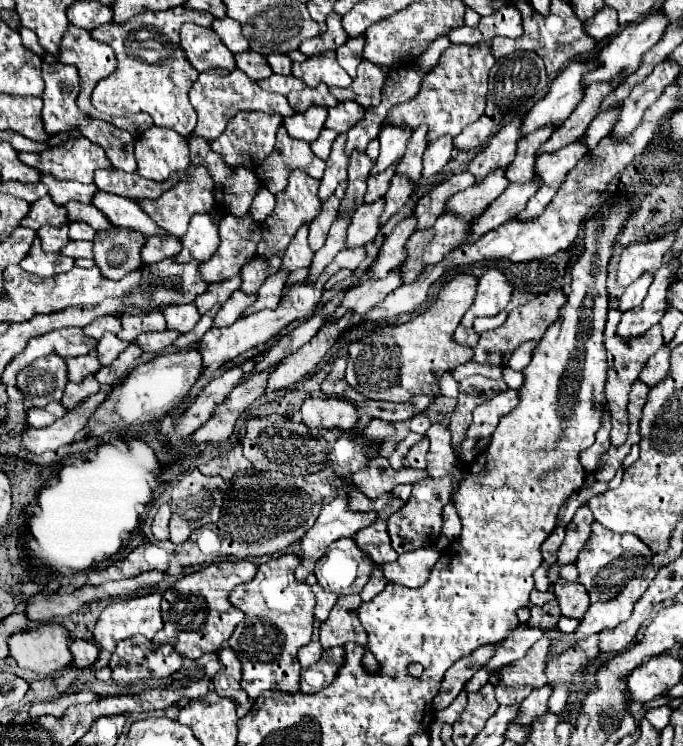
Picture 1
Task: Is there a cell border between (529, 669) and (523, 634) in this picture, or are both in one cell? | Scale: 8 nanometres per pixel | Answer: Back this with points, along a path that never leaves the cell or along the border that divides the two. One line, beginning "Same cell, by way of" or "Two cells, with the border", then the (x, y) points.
Two cells, with the border (491, 672), (496, 672), (498, 669), (525, 657), (529, 648), (532, 648), (545, 635)

